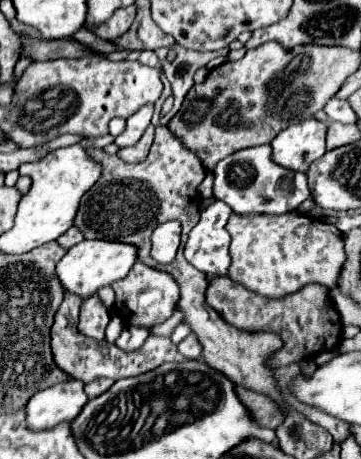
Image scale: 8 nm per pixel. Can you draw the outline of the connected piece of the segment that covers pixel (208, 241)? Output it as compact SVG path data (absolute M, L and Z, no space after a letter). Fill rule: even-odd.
M215 199L209 207L201 211L197 229L189 231L189 239L183 255L195 269L207 275L227 275L229 271L231 237L223 229L229 215L231 215L231 207Z

